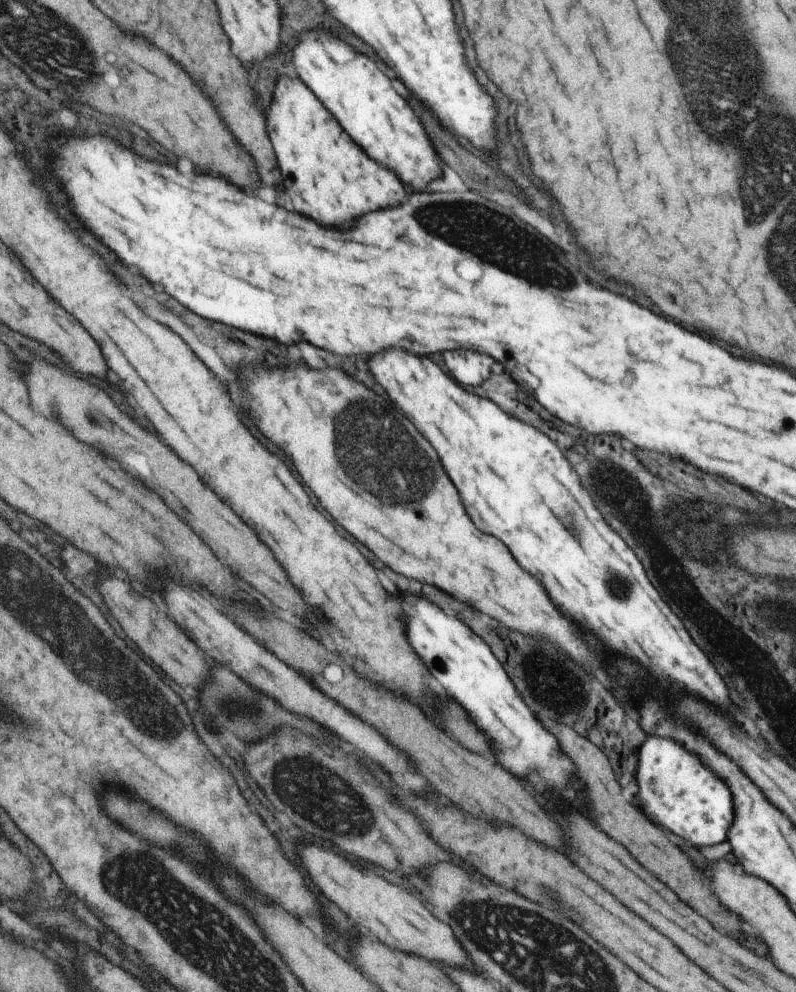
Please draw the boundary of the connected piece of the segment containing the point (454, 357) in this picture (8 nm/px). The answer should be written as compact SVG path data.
M455 350L455 352L443 352L443 362L451 376L459 380L463 386L477 386L481 384L491 370L493 358L487 354L479 354L473 350Z

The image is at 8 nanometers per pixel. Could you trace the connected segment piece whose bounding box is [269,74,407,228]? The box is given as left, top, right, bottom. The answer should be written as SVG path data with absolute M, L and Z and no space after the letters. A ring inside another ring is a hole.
M284 74L277 82L269 110L271 140L275 140L283 176L287 176L287 192L291 194L297 212L327 226L349 228L355 218L365 212L404 202L407 194L404 184L397 180L399 176L371 160L353 142L326 104L307 88L299 75Z

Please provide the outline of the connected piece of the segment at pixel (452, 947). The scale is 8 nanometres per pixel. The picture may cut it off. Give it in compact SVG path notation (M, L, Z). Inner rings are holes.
M319 846L305 848L303 860L313 880L319 884L319 888L335 904L339 904L347 912L347 916L355 920L357 926L369 930L381 944L387 944L389 948L395 948L408 955L421 957L430 963L442 963L447 967L461 968L467 962L469 964L467 968L471 972L477 972L475 966L469 962L467 952L455 940L451 928L439 922L435 916L431 916L423 908L423 904L411 894L407 894L405 890L399 890L397 886L385 882L373 872L357 868L353 862L345 860L343 856L337 856L335 852L323 850Z

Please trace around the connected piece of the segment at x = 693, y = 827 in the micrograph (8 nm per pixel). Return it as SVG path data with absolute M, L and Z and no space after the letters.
M647 738L639 748L639 760L635 770L637 782L637 800L643 806L643 812L649 812L657 824L667 828L669 832L681 836L683 840L695 846L713 846L725 840L725 832L733 820L733 804L727 786L713 776L693 754L665 738Z

